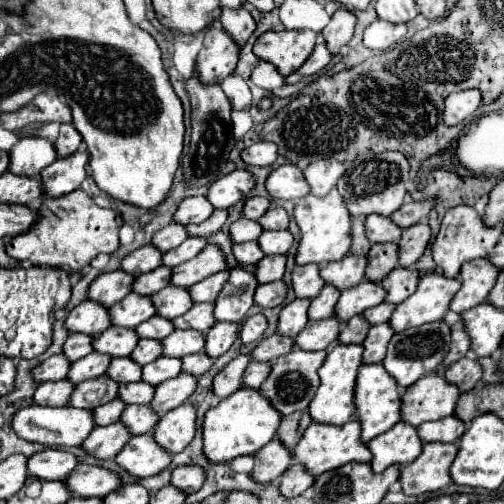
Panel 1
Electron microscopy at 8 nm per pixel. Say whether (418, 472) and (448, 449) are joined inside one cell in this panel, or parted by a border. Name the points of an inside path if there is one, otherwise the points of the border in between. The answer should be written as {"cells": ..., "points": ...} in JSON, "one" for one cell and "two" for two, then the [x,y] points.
{"cells":"one","points":[[437,453]]}

